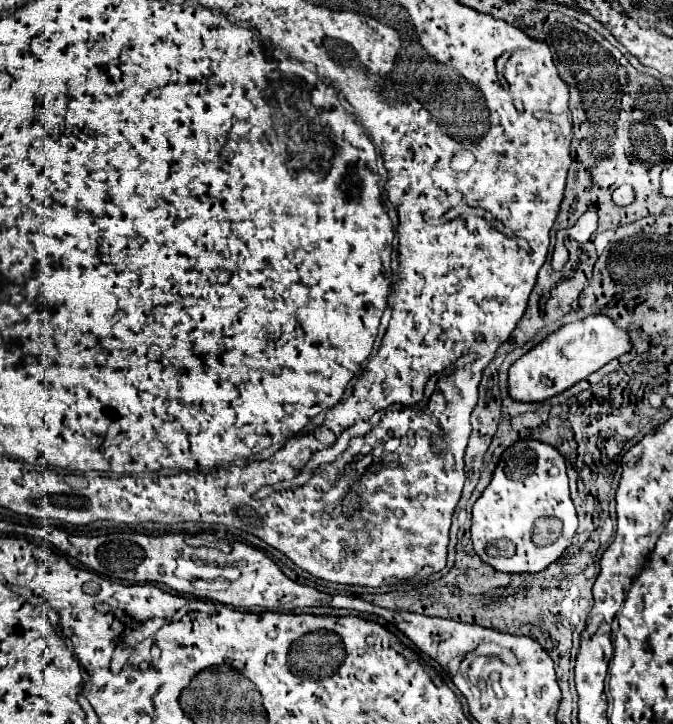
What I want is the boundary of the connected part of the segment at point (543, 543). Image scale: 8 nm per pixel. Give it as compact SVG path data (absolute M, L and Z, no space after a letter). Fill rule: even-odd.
M536 440L516 442L502 454L490 486L482 492L472 508L472 544L478 558L484 560L484 564L508 574L534 574L548 568L572 544L576 528L578 520L570 497L565 459L556 448Z

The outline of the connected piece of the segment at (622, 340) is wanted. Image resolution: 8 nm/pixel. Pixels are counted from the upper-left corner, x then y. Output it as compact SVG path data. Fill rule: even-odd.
M588 316L586 320L568 324L550 334L544 342L516 360L508 370L508 392L512 400L522 404L544 402L558 396L562 390L586 380L610 360L622 356L630 348L630 336L626 330L614 326L608 316Z

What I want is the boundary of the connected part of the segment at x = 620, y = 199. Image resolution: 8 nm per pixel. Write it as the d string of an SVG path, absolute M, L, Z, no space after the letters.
M620 186L616 192L614 192L614 202L618 206L628 206L634 202L634 188L632 186Z

